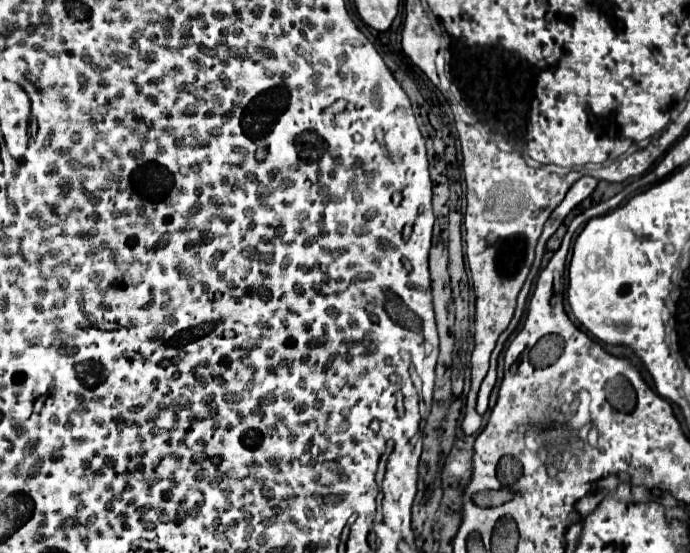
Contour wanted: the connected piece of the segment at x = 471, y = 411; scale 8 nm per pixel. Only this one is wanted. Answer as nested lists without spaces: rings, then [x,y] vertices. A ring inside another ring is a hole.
[[[469,402],[467,408],[465,408],[465,416],[463,416],[463,424],[461,424],[461,430],[467,434],[475,434],[481,430],[481,416],[475,412],[475,404]]]

